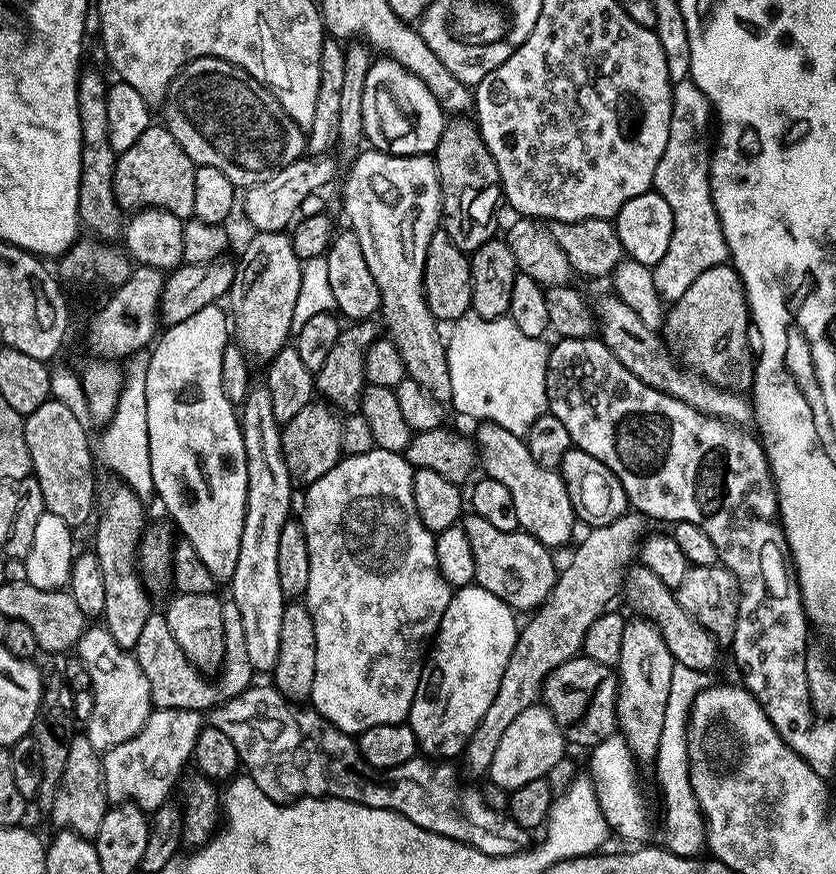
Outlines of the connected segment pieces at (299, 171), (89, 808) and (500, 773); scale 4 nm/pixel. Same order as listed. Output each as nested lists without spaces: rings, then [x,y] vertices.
[[[332,154],[312,156],[295,160],[291,166],[282,172],[271,176],[266,182],[256,184],[247,189],[242,196],[244,216],[253,224],[256,232],[283,232],[297,219],[300,207],[315,194],[319,188],[324,188],[336,176],[337,157]]]
[[[86,734],[73,735],[70,742],[70,754],[66,758],[66,770],[56,783],[54,802],[50,809],[52,820],[60,830],[77,832],[79,836],[94,838],[102,830],[102,818],[108,812],[110,801],[104,793],[104,761],[102,754],[90,746]]]
[[[533,706],[522,710],[514,722],[502,734],[498,741],[498,751],[494,754],[494,762],[490,762],[487,775],[491,783],[509,790],[518,786],[526,786],[526,782],[543,780],[560,759],[566,756],[566,737],[560,723],[543,706]]]

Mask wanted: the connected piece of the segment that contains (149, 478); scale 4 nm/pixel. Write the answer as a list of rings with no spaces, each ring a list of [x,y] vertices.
[[[144,349],[129,357],[124,368],[123,390],[120,391],[115,414],[103,427],[102,438],[96,442],[96,456],[101,464],[131,486],[145,504],[155,499],[153,476],[150,474],[149,431],[146,419],[146,371],[149,369],[151,353]]]

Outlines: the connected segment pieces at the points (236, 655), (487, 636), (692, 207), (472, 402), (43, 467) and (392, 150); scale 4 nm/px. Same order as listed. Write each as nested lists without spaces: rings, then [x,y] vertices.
[[[153,614],[146,618],[146,626],[139,636],[134,655],[142,674],[146,674],[146,682],[150,682],[150,698],[158,708],[174,710],[190,710],[191,712],[207,713],[215,709],[221,701],[237,696],[253,687],[254,673],[250,666],[250,658],[246,655],[246,634],[242,631],[242,618],[235,614],[224,617],[224,663],[218,673],[220,681],[211,684],[209,677],[200,672],[182,654],[178,642],[174,642],[174,634],[170,634],[170,626],[166,626],[163,614]]]
[[[469,586],[467,588],[457,588],[452,593],[452,601],[446,606],[446,614],[442,614],[442,622],[440,623],[440,631],[434,637],[434,643],[431,645],[430,651],[427,653],[424,661],[424,669],[420,675],[418,682],[418,690],[414,694],[414,702],[408,711],[406,723],[412,727],[416,735],[416,747],[425,757],[428,758],[456,758],[464,751],[464,747],[470,742],[470,734],[474,734],[474,730],[478,730],[478,722],[482,722],[482,717],[486,714],[486,709],[490,707],[490,702],[494,702],[494,694],[498,694],[498,682],[502,682],[502,670],[506,670],[506,662],[510,662],[510,654],[516,645],[516,637],[518,635],[518,620],[516,624],[517,613],[509,604],[502,602],[502,598],[498,598],[494,594],[490,594],[490,590],[479,586]]]
[[[689,78],[672,85],[670,138],[666,138],[666,150],[662,150],[662,158],[658,158],[652,179],[652,188],[662,194],[666,202],[670,202],[670,210],[674,214],[670,246],[666,246],[662,262],[658,262],[652,269],[654,286],[665,302],[682,298],[698,274],[729,259],[726,238],[722,234],[708,185],[714,147],[714,132],[708,129],[708,123],[713,123],[713,120],[712,104],[706,94],[698,90],[696,83]]]
[[[475,314],[463,316],[451,325],[452,333],[446,336],[448,353],[448,373],[452,391],[451,407],[456,407],[472,422],[487,422],[502,426],[514,435],[523,437],[534,426],[539,416],[548,412],[548,391],[546,390],[546,370],[548,369],[549,345],[538,336],[527,336],[514,326],[508,316],[497,320],[487,320]]]
[[[50,398],[38,406],[28,416],[24,417],[24,433],[26,434],[26,446],[30,450],[32,459],[32,475],[35,476],[38,486],[42,490],[44,507],[47,511],[58,514],[62,522],[69,524],[73,530],[80,530],[84,523],[91,521],[94,509],[98,504],[98,479],[92,473],[94,466],[94,448],[88,445],[88,429],[86,424],[74,416],[73,411],[64,405],[59,398]]]
[[[376,58],[371,61],[369,73],[366,74],[365,89],[362,90],[362,126],[365,141],[372,143],[371,147],[375,151],[388,152],[392,156],[427,156],[435,153],[445,123],[444,109],[413,72],[391,58]]]

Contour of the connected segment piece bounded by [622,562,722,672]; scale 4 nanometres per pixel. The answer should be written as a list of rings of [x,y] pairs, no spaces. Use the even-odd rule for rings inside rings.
[[[633,563],[626,572],[626,583],[622,589],[623,599],[628,599],[628,604],[633,608],[633,613],[647,618],[659,628],[666,646],[670,646],[670,654],[675,658],[677,664],[688,666],[696,671],[708,672],[720,660],[722,645],[706,631],[682,606],[676,601],[675,591],[654,574],[645,564]]]

